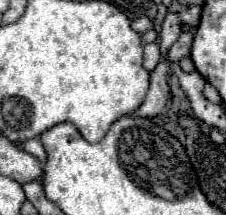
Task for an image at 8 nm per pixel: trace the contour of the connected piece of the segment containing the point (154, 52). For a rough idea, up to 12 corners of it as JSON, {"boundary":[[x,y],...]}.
{"boundary":[[145,47],[143,67],[153,71],[161,63],[159,47]]}

